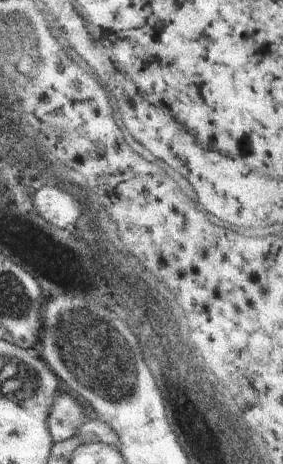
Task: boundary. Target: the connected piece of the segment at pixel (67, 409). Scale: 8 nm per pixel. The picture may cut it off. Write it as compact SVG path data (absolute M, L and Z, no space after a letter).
M62 394L54 401L47 425L56 443L75 436L87 420L79 398L72 394Z

